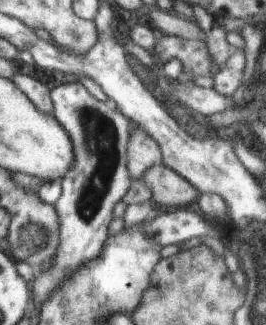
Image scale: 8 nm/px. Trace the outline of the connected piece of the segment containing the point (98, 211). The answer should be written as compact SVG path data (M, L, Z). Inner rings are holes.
M59 83L50 90L52 115L71 137L75 147L72 166L60 181L61 193L54 202L59 214L59 248L47 271L36 273L33 303L39 307L54 290L85 262L99 257L107 241L111 207L129 189L131 173L125 169L125 145L131 137L131 122L109 102L95 99L83 84Z

